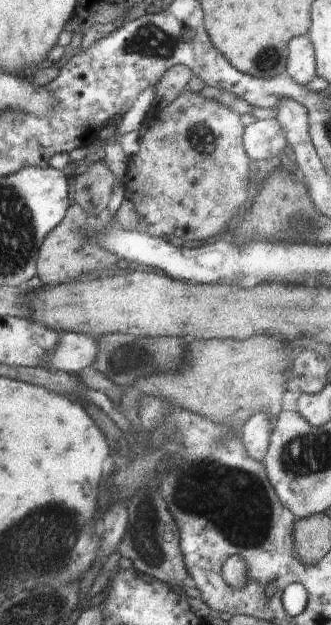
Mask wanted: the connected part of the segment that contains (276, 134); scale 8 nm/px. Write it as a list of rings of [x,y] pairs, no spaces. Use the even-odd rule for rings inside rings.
[[[274,118],[255,120],[245,127],[243,146],[247,155],[256,163],[278,155],[286,145],[281,125]]]

